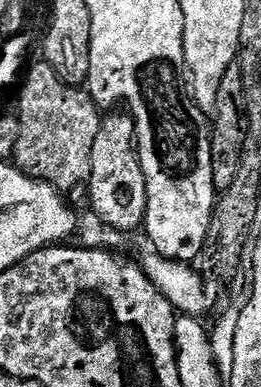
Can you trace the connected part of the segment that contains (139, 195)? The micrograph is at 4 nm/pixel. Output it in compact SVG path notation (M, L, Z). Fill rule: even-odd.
M123 111L112 112L108 116L101 117L101 129L94 138L91 145L90 154L88 154L88 162L90 162L90 170L86 174L87 179L82 176L81 184L88 189L88 200L90 202L89 209L94 217L97 212L108 212L108 222L112 224L124 224L124 232L139 229L144 222L144 214L142 209L147 207L147 188L145 184L145 176L141 170L140 160L136 148L128 148L124 154L124 146L114 148L114 144L136 144L135 138L137 121L133 116ZM106 166L110 166L112 174L106 174ZM102 170L102 172L100 172ZM108 176L120 176L122 182L126 182L125 196L116 196L116 198L108 198Z

